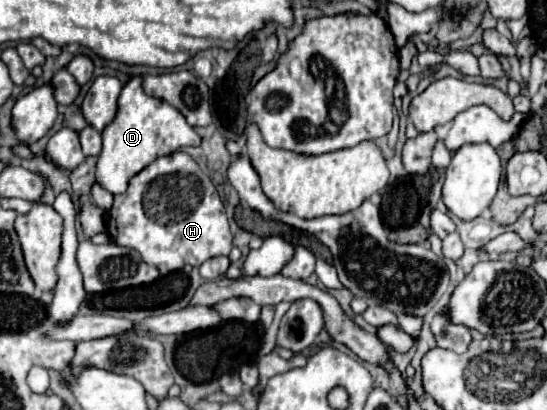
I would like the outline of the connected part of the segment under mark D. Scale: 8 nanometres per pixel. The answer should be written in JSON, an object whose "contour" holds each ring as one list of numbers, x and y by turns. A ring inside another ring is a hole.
{"contour":[[132,76,124,84,118,98,118,112,102,132,104,148,98,156,96,180,112,194,122,194,128,180,158,156,172,154,182,146,196,146,200,142,200,136,186,124,186,120,182,120,182,114,176,108,170,108,170,104,144,92,142,80,142,76]]}

